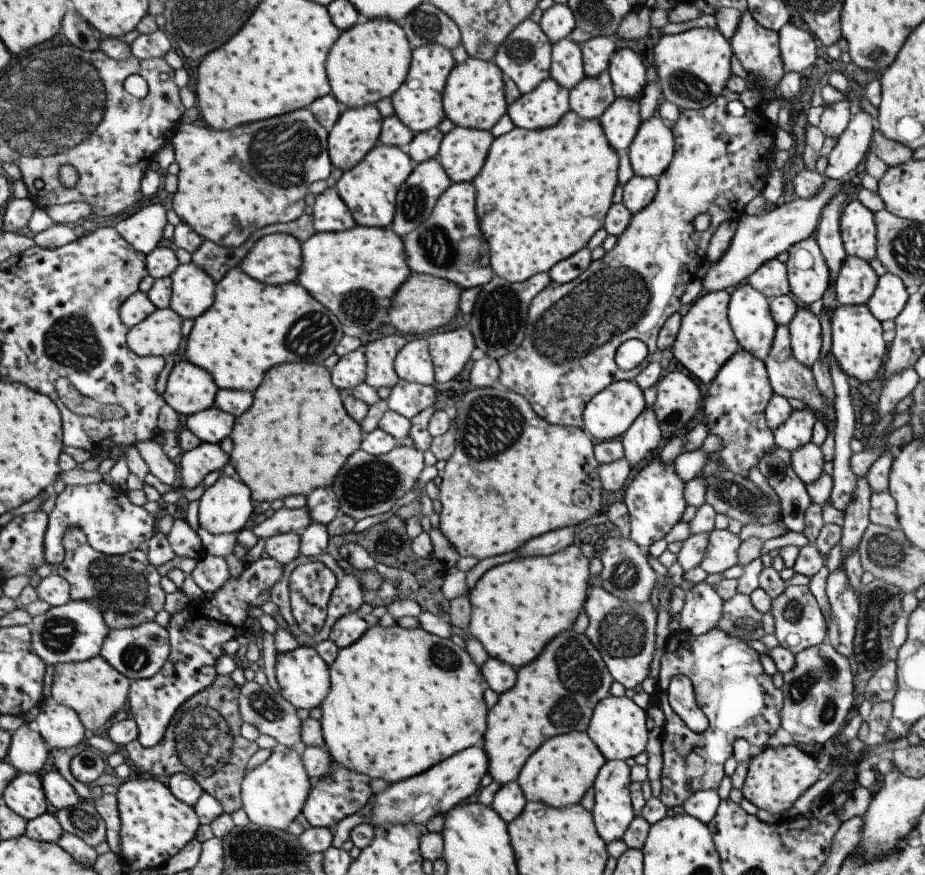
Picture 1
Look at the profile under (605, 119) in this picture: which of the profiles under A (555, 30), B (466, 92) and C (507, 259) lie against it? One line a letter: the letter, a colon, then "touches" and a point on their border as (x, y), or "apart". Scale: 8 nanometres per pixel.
A: apart
B: apart
C: touches (606, 138)

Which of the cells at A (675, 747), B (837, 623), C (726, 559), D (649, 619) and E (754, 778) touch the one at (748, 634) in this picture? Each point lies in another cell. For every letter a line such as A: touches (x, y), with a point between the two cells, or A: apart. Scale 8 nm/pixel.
A: touches (729, 634)
B: apart
C: apart
D: apart
E: apart

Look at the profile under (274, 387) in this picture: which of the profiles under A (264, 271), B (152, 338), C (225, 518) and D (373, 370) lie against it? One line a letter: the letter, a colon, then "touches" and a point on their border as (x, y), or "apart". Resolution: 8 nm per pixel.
A: apart
B: apart
C: touches (242, 481)
D: apart

